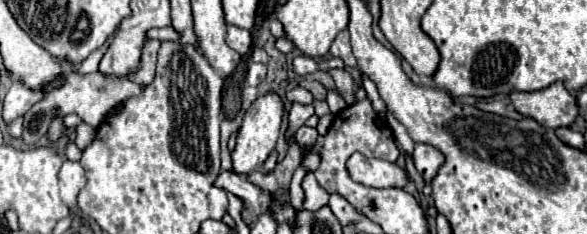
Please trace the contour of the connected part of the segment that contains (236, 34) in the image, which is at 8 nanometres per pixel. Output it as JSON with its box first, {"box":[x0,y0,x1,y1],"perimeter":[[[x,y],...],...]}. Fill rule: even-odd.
{"box":[226,25,252,55],"perimeter":[[[230,25],[230,27],[228,27],[228,35],[226,35],[226,43],[228,43],[228,47],[232,47],[236,53],[244,55],[244,53],[250,49],[250,43],[252,43],[250,31]]]}

